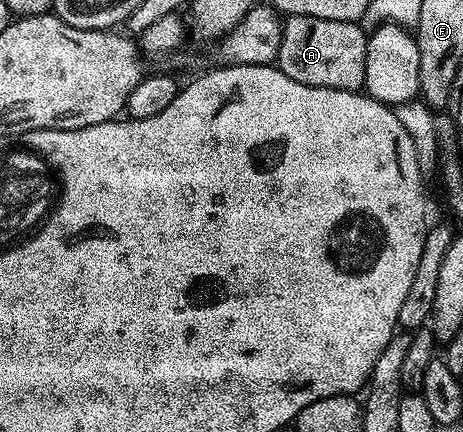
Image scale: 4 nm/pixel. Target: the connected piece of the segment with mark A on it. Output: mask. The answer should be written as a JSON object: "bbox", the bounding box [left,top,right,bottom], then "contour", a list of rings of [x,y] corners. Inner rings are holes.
{"bbox":[275,16,368,92],"contour":[[[285,16],[275,64],[287,78],[307,86],[360,92],[365,86],[368,40],[366,29],[352,20]]]}

